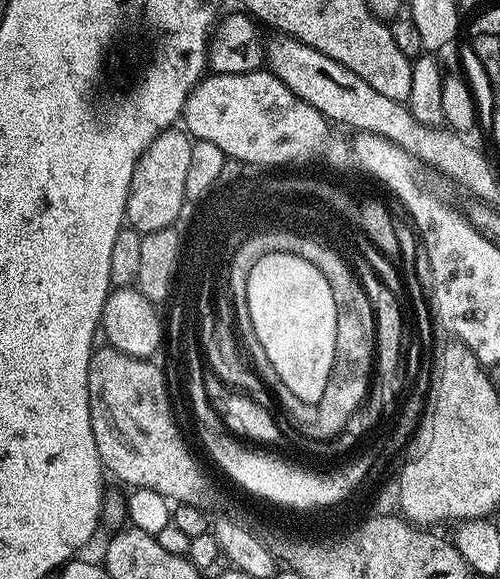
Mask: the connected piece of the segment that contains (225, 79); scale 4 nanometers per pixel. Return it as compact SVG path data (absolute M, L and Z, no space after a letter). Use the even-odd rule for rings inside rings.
M268 70L247 74L209 74L189 93L183 113L183 124L193 140L215 142L223 154L231 159L244 157L246 160L277 163L278 161L301 161L324 157L325 143L329 140L330 121L325 119L315 106L299 98L279 77Z

